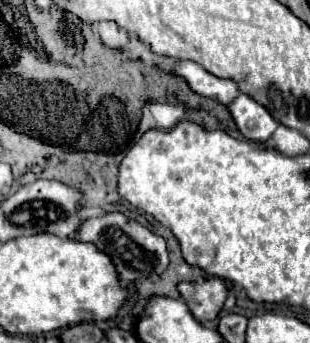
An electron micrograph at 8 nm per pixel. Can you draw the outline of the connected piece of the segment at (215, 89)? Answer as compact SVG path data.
M181 62L179 66L171 68L171 74L185 78L185 82L189 84L189 88L199 94L199 96L207 96L219 104L231 104L231 100L235 100L235 96L239 94L239 88L233 80L223 80L217 78L213 74L209 74L207 70L203 70L199 64L195 62Z

